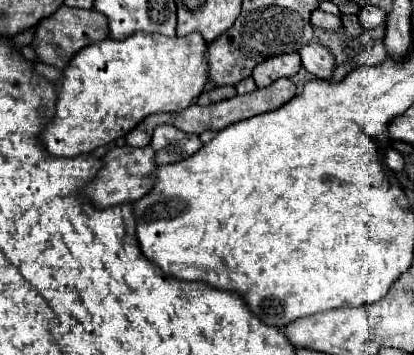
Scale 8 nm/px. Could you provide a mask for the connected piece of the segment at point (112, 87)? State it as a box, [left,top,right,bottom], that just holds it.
[41,31,209,157]

